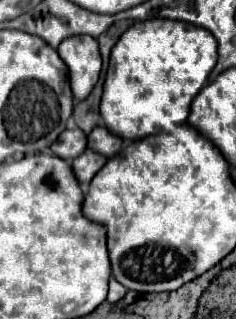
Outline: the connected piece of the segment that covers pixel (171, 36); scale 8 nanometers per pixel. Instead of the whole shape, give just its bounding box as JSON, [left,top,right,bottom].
[99,19,217,139]

